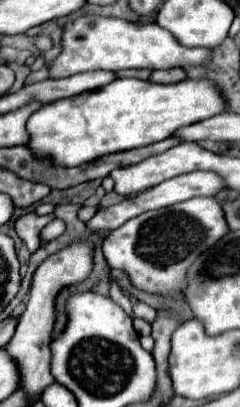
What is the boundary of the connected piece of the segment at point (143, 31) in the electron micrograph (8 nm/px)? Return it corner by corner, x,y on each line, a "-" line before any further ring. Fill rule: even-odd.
83,16
65,26
63,50
49,66
51,78
67,78
71,74
89,70
123,70
123,68
147,68
169,70
183,66
207,66
211,62
211,50
183,48
171,32
159,28
155,22
137,26
119,18

